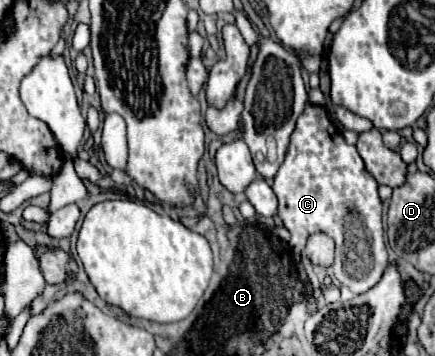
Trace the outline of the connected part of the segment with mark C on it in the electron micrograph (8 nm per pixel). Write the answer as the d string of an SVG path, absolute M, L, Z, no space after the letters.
M306 101L306 109L290 135L290 145L272 189L278 197L278 217L290 231L288 245L294 253L304 249L312 233L322 231L336 243L334 277L342 285L360 295L380 281L388 265L388 253L380 217L382 201L378 197L378 183L366 171L358 149L346 143L322 105Z

